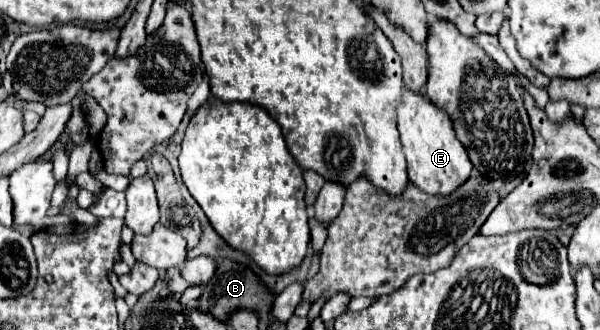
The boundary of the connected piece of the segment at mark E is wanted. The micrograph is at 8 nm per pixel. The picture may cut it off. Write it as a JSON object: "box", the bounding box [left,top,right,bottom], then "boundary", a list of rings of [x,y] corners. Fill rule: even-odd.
{"box":[398,89,472,197],"boundary":[[[404,89],[402,105],[398,107],[398,131],[408,161],[408,179],[424,193],[446,197],[470,179],[472,163],[452,129],[450,117],[446,117],[442,109],[434,107],[424,95],[406,93]]]}

